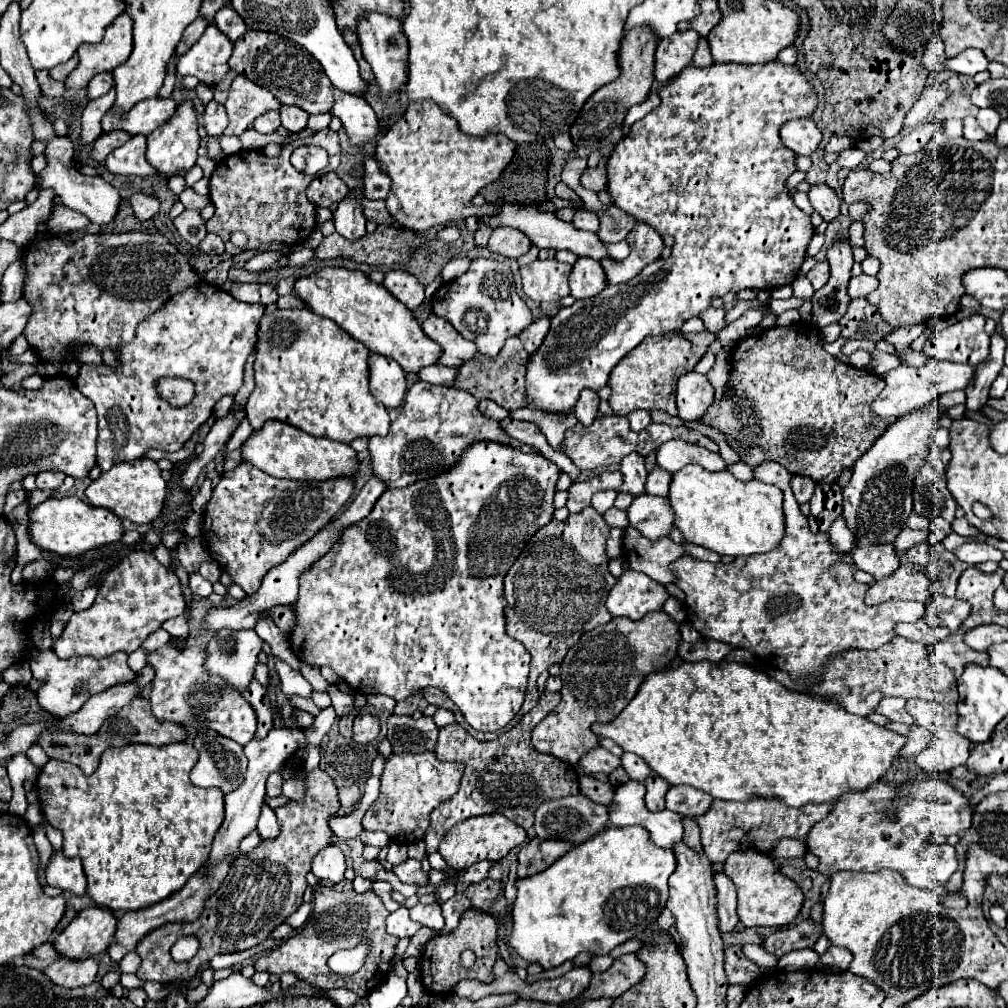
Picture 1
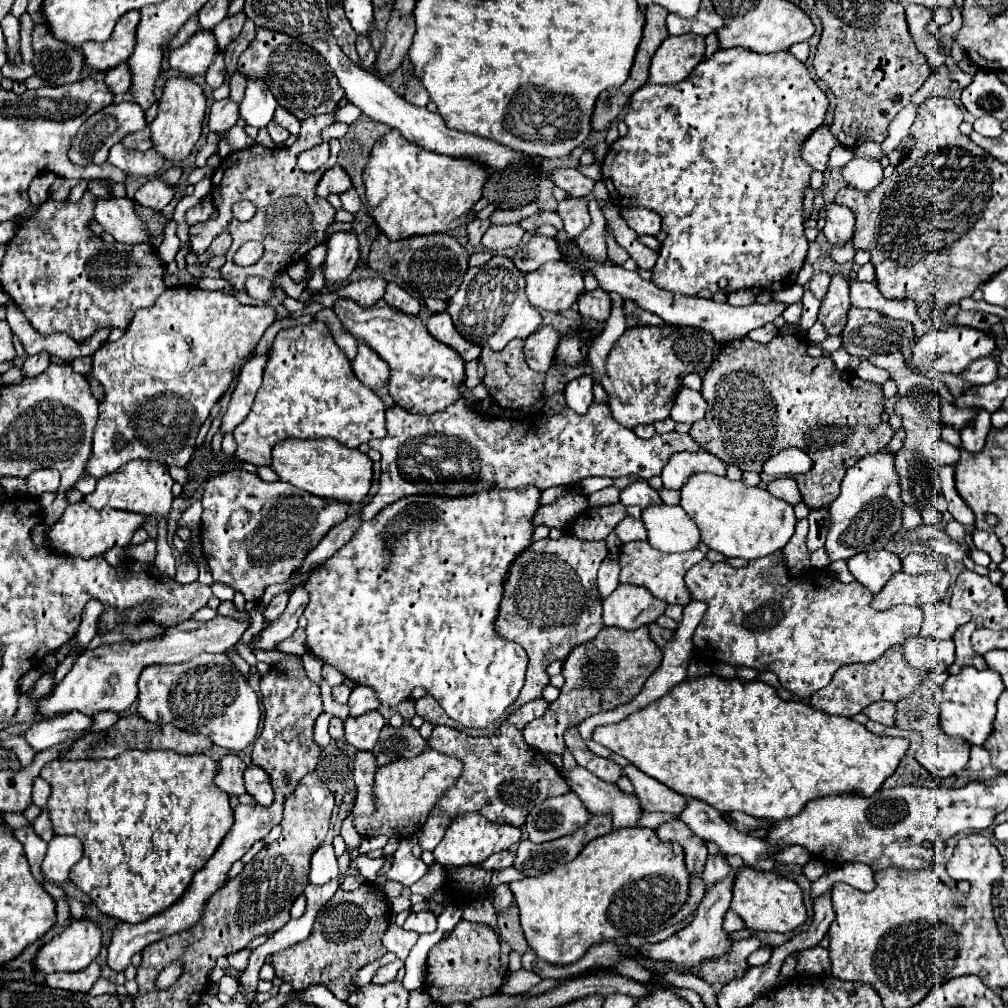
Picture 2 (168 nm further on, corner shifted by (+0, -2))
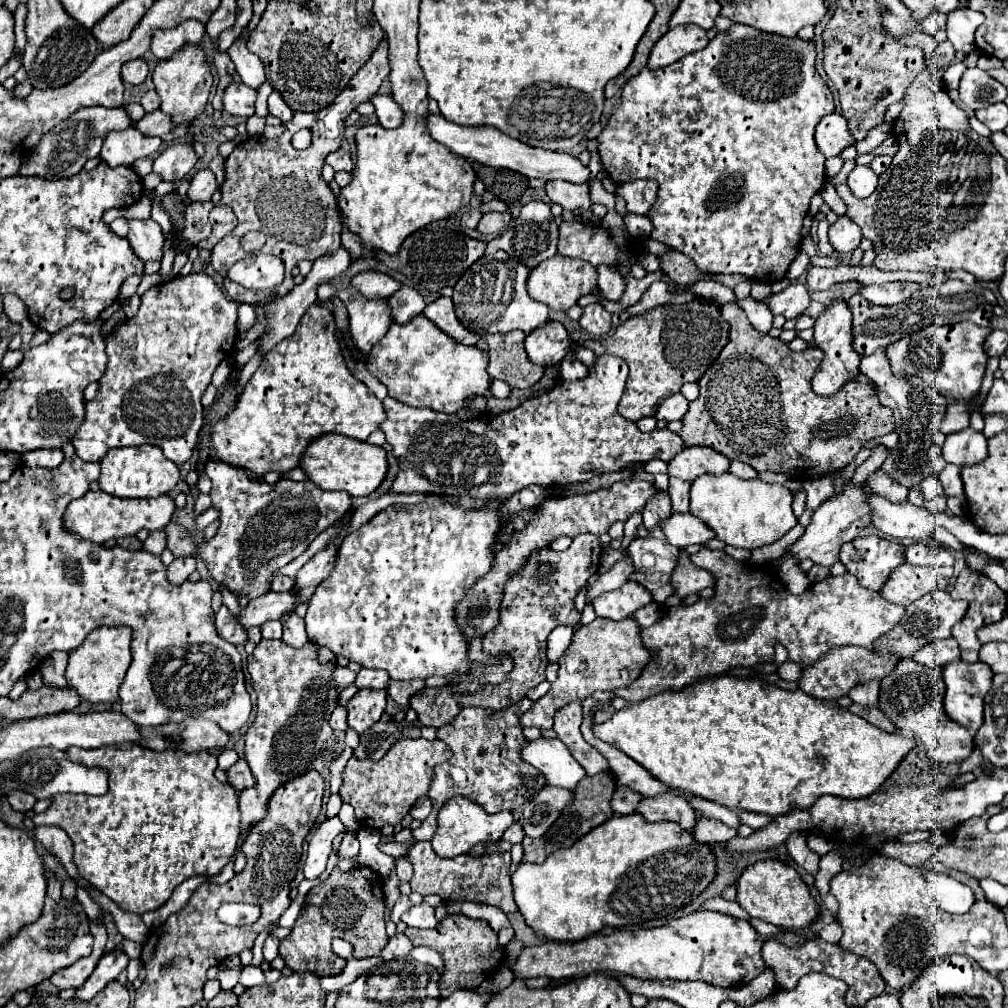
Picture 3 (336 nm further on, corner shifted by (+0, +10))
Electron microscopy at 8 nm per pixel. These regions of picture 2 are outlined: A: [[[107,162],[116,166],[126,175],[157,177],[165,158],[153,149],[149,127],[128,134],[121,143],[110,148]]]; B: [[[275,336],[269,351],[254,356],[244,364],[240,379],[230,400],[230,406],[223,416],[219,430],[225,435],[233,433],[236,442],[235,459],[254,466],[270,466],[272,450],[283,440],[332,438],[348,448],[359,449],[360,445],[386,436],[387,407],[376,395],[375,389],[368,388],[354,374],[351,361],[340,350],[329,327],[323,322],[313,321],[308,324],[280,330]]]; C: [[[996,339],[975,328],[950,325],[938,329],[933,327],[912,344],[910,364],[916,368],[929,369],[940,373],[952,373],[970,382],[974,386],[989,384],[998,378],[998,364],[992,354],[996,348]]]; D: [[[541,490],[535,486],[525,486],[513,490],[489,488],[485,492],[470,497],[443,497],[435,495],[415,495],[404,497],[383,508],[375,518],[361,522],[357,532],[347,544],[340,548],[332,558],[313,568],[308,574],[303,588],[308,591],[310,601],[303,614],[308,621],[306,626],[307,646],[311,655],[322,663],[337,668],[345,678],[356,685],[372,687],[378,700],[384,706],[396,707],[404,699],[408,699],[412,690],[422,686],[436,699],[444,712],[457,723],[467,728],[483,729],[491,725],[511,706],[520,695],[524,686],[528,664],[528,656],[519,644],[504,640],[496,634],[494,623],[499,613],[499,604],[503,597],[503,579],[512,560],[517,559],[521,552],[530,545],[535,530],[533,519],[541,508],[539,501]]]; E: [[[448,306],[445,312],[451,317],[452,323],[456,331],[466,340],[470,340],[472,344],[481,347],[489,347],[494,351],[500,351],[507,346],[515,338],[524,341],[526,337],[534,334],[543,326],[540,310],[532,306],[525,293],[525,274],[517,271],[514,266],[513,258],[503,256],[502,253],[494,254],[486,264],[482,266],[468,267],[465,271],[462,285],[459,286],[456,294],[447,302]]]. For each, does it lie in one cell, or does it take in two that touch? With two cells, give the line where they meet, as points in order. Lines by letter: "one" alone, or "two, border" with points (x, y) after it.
A: two, border (121, 142), (130, 149), (142, 151), (152, 149)
B: two, border (269, 351), (263, 367), (261, 384), (249, 410), (233, 428), (233, 432)
C: two, border (991, 353), (974, 359), (959, 375)
D: one
E: one

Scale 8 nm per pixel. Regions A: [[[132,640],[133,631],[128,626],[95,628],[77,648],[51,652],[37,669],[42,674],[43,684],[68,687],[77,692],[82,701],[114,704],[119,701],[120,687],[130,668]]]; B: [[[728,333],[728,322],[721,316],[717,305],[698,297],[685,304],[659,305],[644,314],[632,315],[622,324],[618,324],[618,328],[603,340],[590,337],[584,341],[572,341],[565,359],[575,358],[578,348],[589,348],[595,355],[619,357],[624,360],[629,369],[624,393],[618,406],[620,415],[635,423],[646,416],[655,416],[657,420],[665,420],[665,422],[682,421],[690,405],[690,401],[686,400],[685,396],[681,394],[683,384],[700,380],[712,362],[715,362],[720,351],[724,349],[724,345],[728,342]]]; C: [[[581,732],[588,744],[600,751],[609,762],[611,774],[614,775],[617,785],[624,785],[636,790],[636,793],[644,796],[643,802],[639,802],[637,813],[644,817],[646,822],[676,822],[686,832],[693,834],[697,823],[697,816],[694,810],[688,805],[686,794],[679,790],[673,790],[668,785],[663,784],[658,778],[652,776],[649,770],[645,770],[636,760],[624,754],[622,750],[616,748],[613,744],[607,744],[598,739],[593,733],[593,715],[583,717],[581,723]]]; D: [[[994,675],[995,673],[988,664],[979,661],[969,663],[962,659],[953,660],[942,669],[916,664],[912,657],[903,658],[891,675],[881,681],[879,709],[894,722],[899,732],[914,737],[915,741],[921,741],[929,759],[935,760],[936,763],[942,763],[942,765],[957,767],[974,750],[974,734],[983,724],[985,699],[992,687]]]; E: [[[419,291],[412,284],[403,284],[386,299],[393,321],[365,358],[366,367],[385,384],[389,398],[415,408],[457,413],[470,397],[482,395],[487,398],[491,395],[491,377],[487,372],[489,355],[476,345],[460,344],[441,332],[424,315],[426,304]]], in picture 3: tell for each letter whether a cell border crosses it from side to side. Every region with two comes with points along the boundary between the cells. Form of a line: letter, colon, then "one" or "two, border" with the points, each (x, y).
A: two, border (69, 651), (64, 670), (64, 682), (67, 686)
B: two, border (680, 392), (676, 391), (669, 395), (657, 407), (655, 415)
C: two, border (673, 790), (658, 794), (644, 797)
D: two, border (943, 669), (943, 710), (950, 719), (974, 733)
E: two, border (422, 313), (413, 315), (406, 322), (399, 323), (393, 321)

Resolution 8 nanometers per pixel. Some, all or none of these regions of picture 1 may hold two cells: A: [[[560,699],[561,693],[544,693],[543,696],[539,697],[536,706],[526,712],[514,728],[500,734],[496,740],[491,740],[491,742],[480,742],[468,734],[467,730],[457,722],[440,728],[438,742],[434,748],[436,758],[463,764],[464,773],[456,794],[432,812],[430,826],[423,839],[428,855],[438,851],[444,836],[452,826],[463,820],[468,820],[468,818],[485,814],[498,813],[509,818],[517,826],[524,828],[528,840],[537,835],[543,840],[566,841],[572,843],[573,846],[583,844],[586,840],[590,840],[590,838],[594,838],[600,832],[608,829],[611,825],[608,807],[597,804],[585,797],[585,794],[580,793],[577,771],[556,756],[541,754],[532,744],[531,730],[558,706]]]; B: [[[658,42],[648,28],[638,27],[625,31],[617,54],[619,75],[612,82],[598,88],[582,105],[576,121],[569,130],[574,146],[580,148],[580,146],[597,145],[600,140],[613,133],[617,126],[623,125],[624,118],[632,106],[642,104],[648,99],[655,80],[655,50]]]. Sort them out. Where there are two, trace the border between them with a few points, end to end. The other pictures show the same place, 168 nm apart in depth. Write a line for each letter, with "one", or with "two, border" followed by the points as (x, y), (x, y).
A: two, border (579, 793), (546, 800), (533, 814), (533, 829), (537, 834)
B: one

